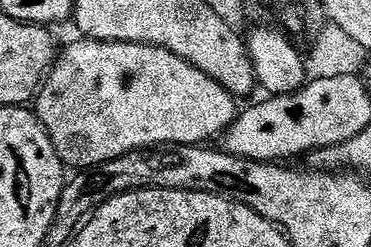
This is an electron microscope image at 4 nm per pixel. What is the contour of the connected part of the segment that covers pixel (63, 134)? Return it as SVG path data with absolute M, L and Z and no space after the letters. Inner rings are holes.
M77 38L74 44L60 49L35 97L37 118L69 170L97 168L140 148L156 148L162 144L201 146L216 141L233 124L239 111L237 104L219 82L207 78L203 70L195 70L191 62L171 54L171 50L150 44L88 38Z

